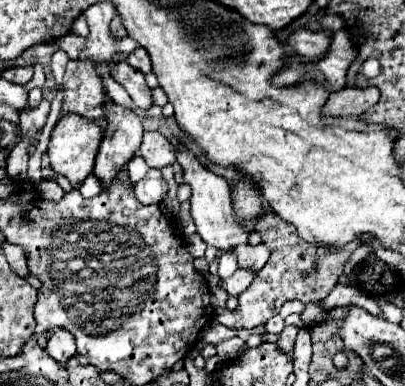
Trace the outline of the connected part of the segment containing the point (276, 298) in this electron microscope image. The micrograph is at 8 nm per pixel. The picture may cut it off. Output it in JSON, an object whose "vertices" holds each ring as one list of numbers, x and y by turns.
{"vertices":[[273,212,263,214,255,222,255,232,261,234,263,244,269,246,271,250,271,258,265,264,265,270,261,270,261,274,255,276,253,284,239,296,237,312,229,312,227,308,223,308,221,312,215,310,213,314,213,318,219,324,233,328,233,330,241,330,241,328,251,330,259,324,265,324,269,318,279,314,281,306,289,300,301,300,305,304,323,300,337,284,343,272,343,264,347,260,345,248,325,250,319,246,309,246,303,238,299,238,293,224,277,218,277,214]]}

